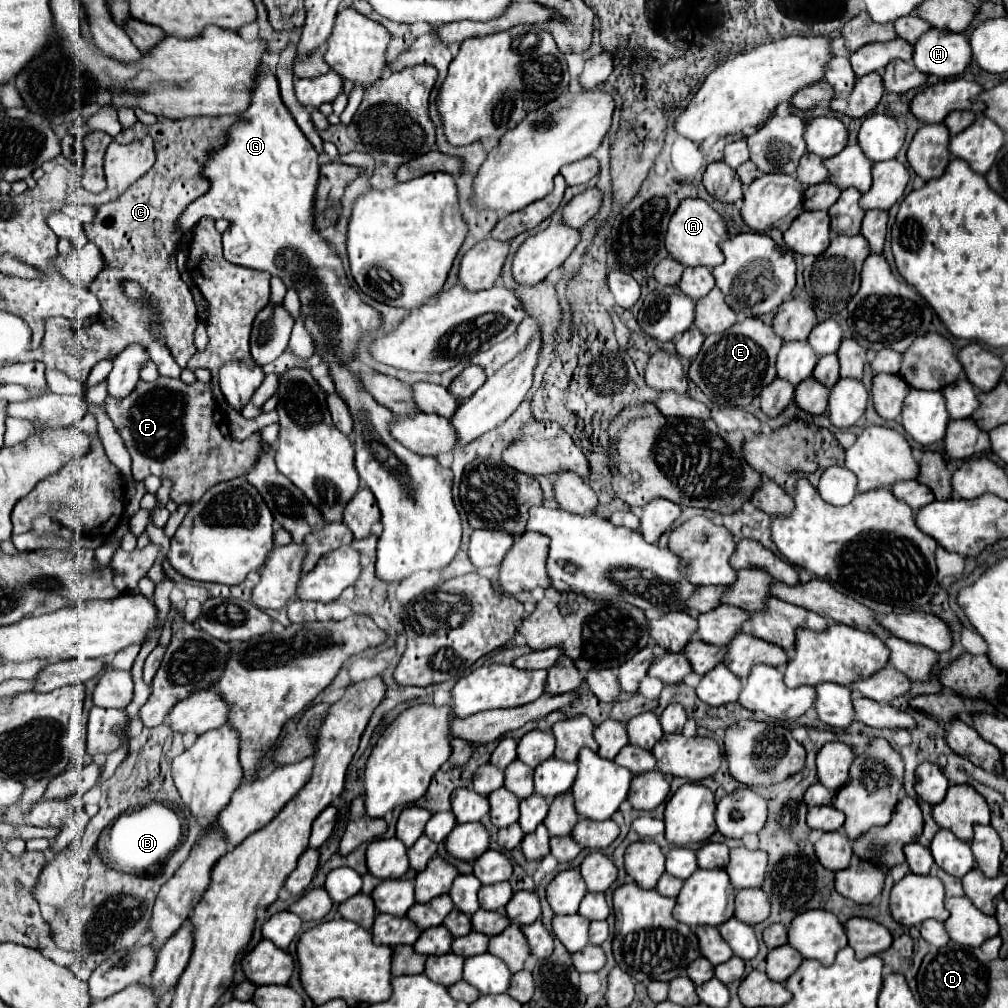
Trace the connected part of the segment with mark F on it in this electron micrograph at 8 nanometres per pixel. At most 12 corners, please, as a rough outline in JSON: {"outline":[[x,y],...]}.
{"outline":[[159,377],[103,403],[133,477],[195,503],[255,461],[211,385]]}

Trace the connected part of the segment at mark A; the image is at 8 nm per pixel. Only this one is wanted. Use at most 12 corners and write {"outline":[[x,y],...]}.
{"outline":[[685,199],[665,235],[685,267],[723,263],[723,217],[703,199]]}

